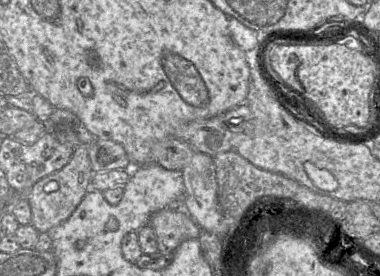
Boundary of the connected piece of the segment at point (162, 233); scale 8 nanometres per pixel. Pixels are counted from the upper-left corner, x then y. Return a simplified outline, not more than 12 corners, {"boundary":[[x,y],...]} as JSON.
{"boundary":[[163,209],[148,224],[160,253],[201,233],[185,210]]}

